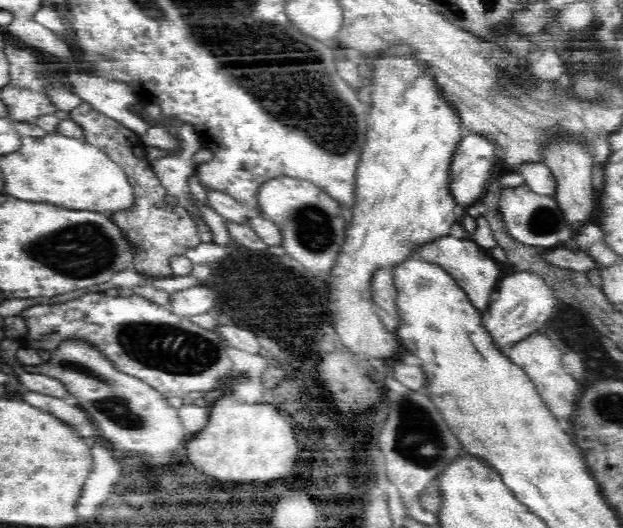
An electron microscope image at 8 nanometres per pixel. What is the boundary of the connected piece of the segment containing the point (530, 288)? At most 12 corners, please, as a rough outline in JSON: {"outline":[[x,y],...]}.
{"outline":[[517,271],[480,323],[501,350],[544,329],[558,300]]}

